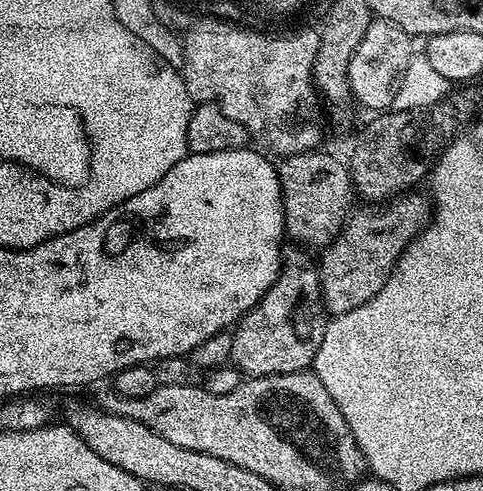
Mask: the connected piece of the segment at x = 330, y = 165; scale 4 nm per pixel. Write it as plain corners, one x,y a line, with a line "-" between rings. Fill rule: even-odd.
319,153
288,154
277,166
283,189
283,228
286,237
303,248
330,246
351,217
351,201
357,198
350,169
333,155

